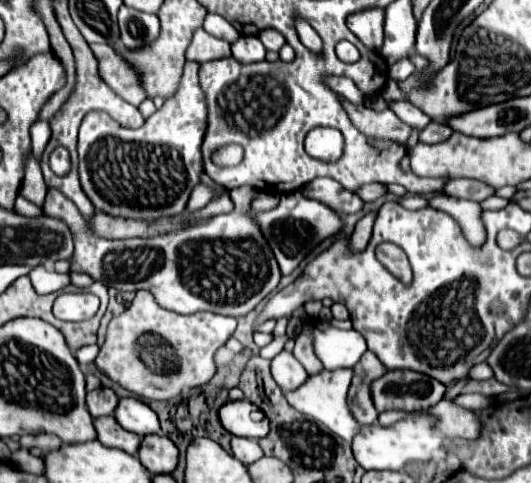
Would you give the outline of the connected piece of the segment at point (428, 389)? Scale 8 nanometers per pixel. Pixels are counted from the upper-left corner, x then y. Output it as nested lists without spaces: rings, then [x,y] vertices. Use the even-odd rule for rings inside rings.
[[[388,370],[372,384],[378,412],[428,410],[444,398],[444,392],[446,386],[442,382],[414,370]]]

